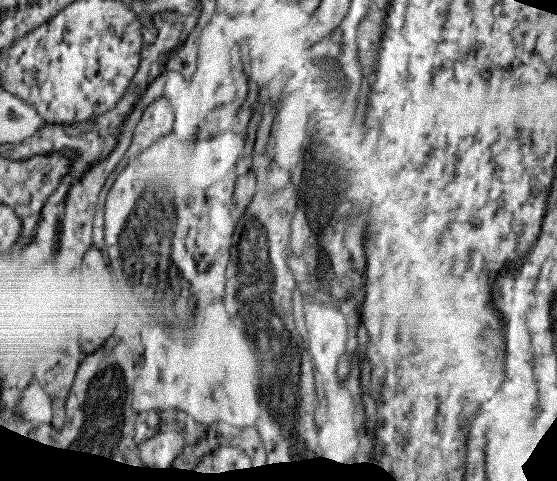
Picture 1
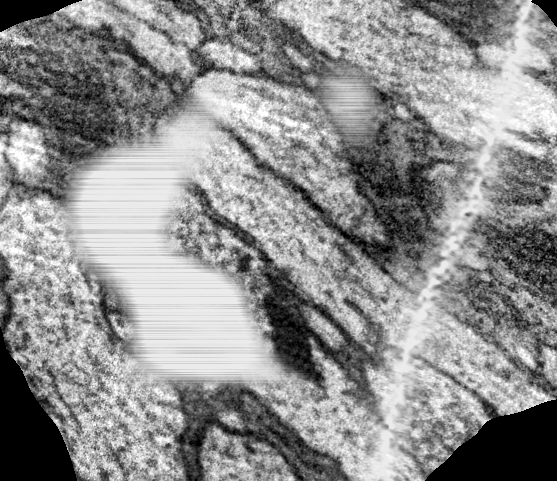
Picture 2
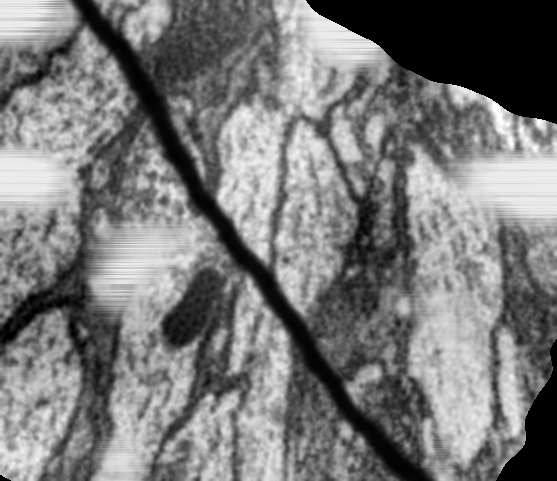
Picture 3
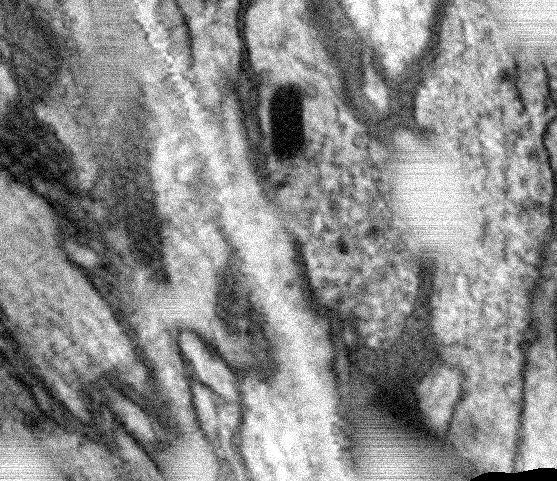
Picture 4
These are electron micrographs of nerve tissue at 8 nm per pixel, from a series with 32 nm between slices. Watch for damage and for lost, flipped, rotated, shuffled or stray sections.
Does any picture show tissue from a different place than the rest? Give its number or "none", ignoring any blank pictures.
1

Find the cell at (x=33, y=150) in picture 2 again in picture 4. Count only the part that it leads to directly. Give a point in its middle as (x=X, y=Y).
(x=438, y=392)

